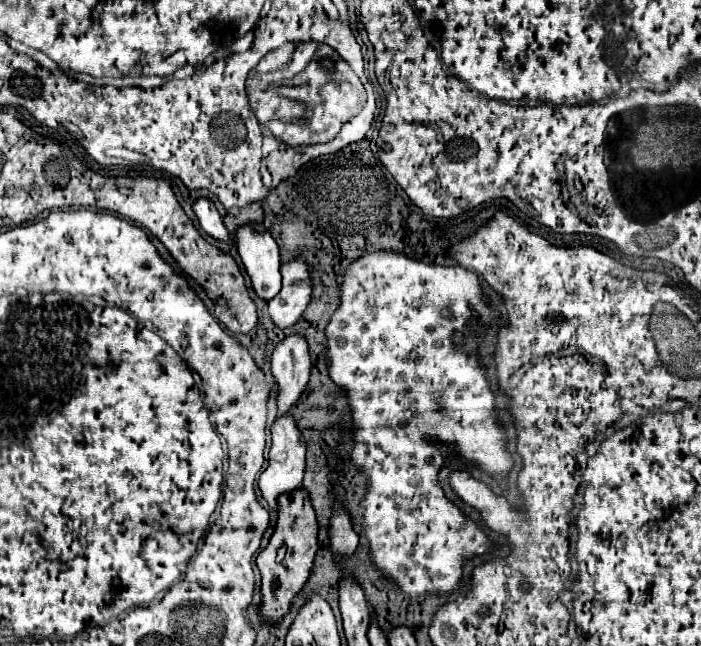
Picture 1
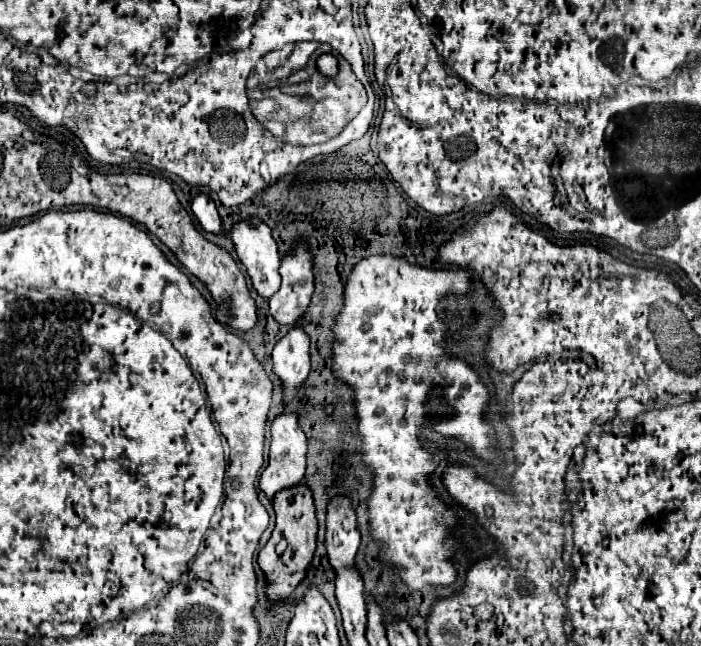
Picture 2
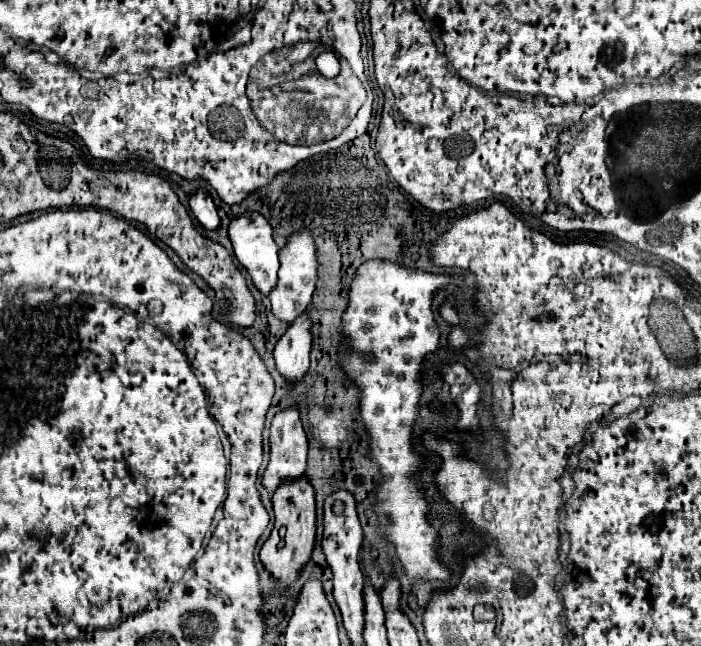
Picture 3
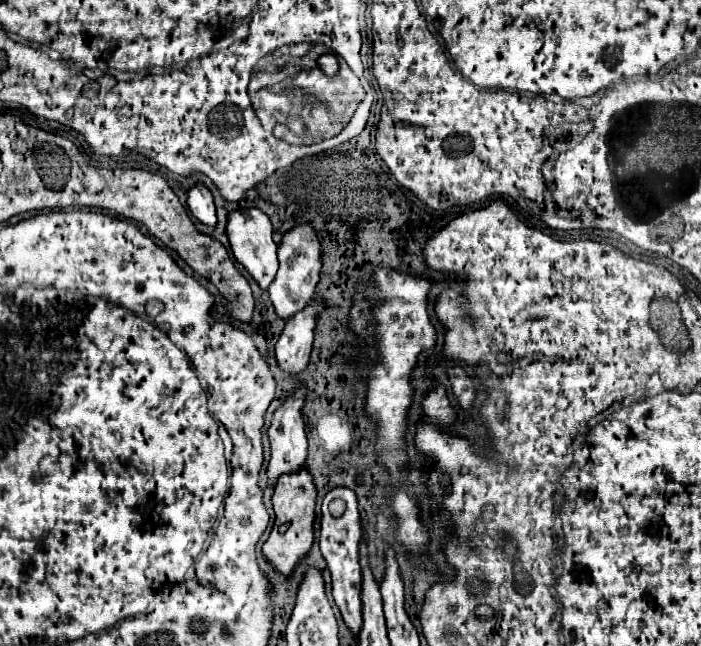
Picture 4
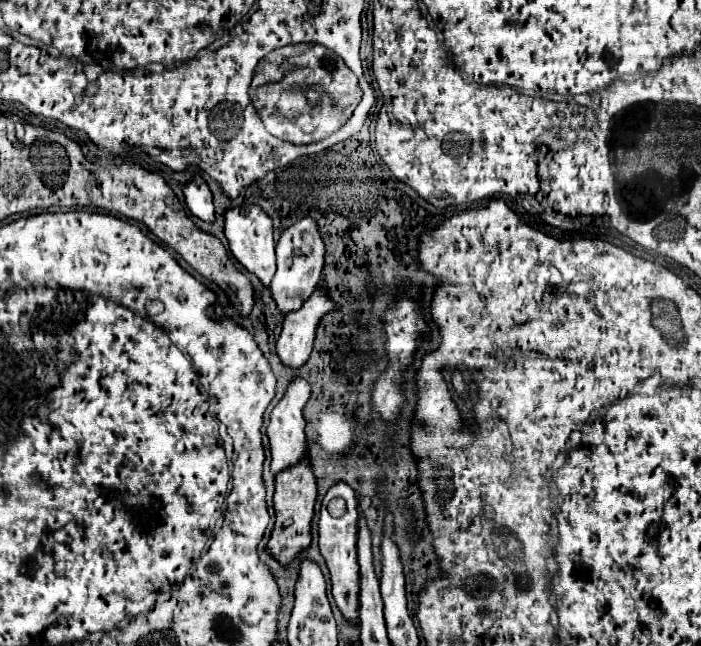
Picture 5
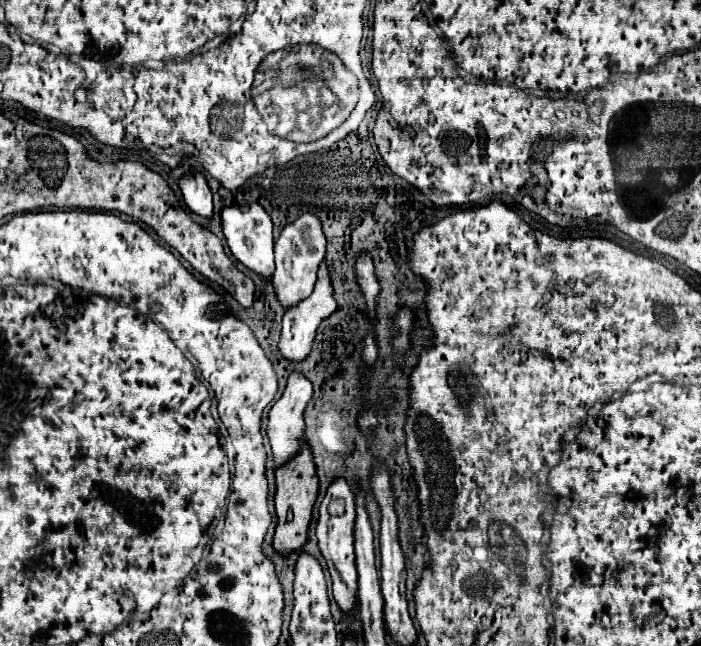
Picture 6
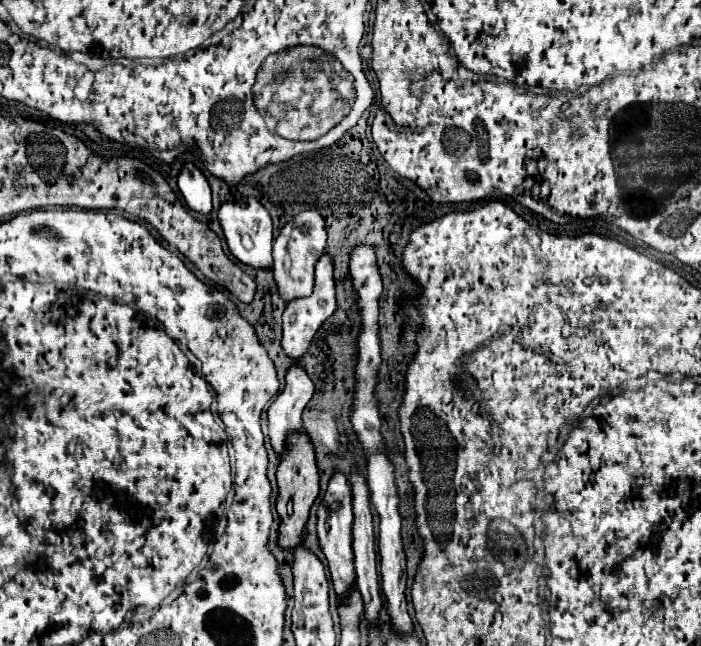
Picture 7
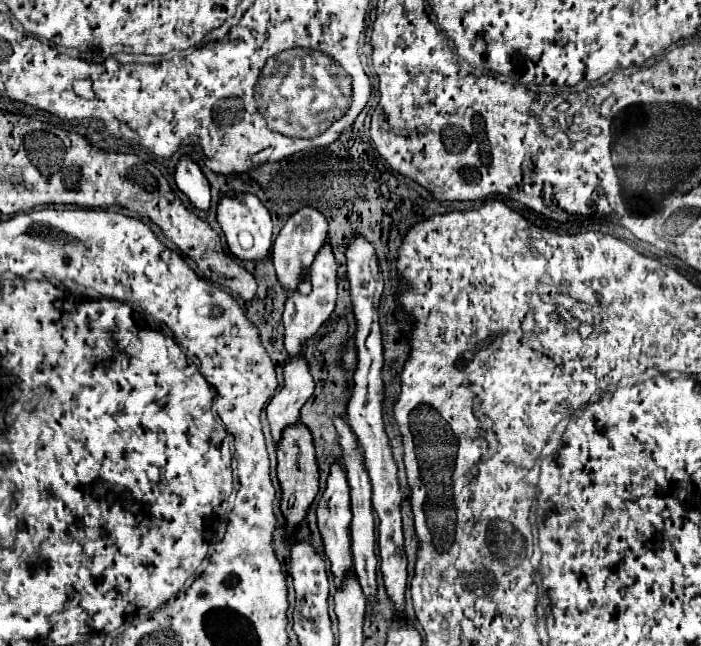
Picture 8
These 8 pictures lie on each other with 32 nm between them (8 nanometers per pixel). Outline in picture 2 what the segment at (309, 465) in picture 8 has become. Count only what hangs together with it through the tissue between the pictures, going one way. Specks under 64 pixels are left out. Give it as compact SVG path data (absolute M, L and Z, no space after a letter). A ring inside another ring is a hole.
M302 482L294 488L282 490L274 498L274 510L276 510L276 528L268 540L268 544L258 554L260 570L266 578L266 596L272 604L284 604L290 594L296 590L296 586L306 578L306 572L310 568L310 562L314 558L316 550L316 532L318 532L318 520L314 512L314 500L308 486ZM280 542L284 544L284 550L278 548Z

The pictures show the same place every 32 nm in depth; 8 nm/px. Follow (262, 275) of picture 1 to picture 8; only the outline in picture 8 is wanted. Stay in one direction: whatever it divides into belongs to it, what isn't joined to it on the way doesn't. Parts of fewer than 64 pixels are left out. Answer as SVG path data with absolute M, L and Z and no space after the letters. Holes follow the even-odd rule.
M242 194L240 200L224 196L218 204L218 224L226 236L230 252L240 260L264 262L270 260L272 248L272 218L264 204L254 194Z

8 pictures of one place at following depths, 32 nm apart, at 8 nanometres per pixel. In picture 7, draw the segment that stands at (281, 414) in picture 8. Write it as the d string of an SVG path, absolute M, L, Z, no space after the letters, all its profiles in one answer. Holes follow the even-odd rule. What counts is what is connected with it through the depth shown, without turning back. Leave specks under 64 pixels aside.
M290 368L286 374L286 388L268 408L268 436L278 458L288 450L288 436L304 428L302 410L312 394L314 384L308 374L302 368Z

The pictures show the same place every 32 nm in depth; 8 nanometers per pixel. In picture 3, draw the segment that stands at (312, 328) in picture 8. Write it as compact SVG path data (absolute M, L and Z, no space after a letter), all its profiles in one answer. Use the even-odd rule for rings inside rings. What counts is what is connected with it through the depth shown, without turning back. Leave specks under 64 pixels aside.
M308 314L298 316L284 336L274 346L276 370L288 380L298 382L310 368L310 318Z

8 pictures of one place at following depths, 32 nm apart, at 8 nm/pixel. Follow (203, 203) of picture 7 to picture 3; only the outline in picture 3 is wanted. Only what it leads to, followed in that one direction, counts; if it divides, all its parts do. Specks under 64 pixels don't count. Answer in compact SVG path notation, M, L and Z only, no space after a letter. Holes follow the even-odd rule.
M198 190L196 194L192 194L192 198L190 198L190 210L192 210L192 214L198 218L198 222L206 230L218 230L220 218L218 218L216 206L214 206L214 202L212 202L208 192Z

